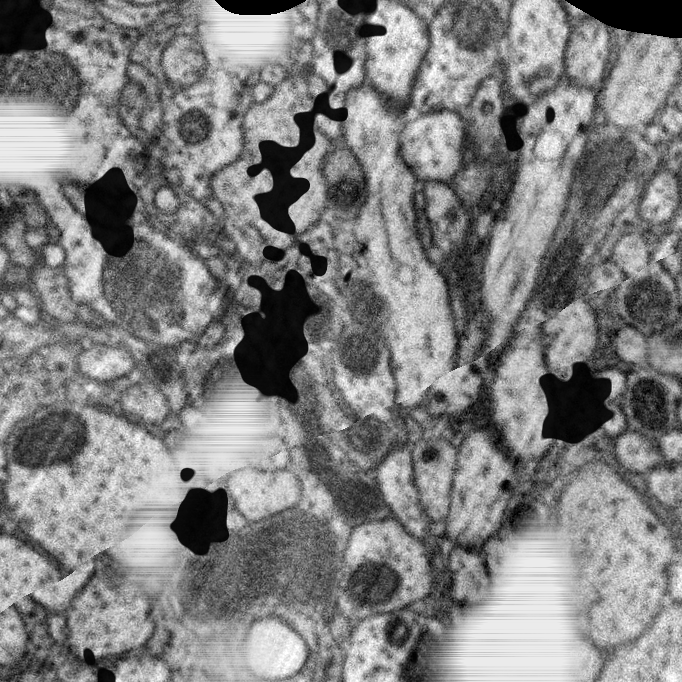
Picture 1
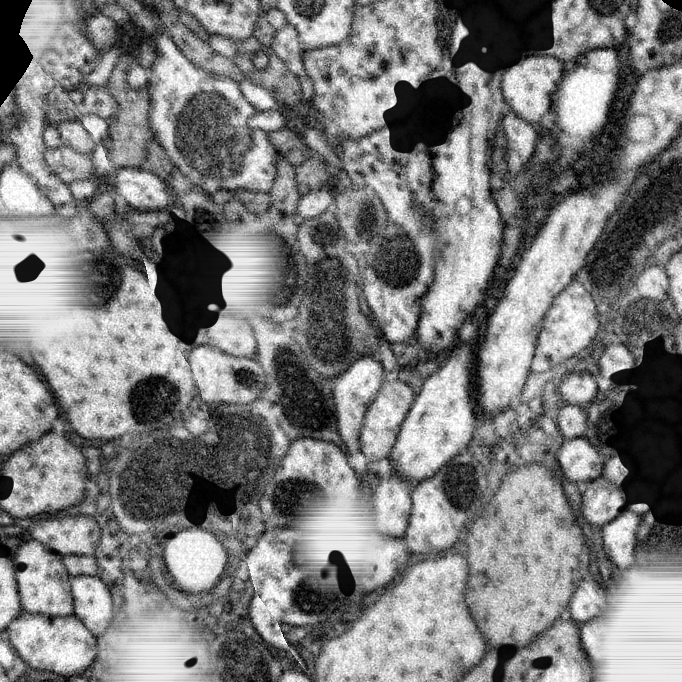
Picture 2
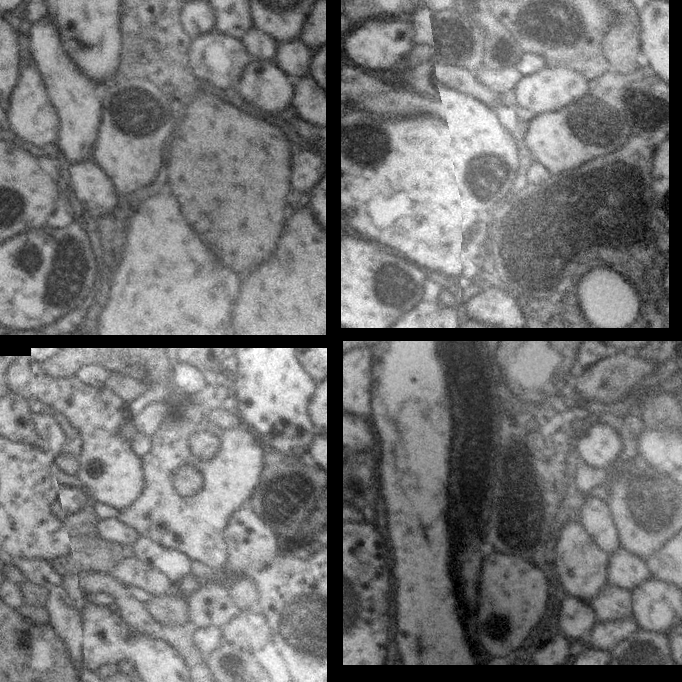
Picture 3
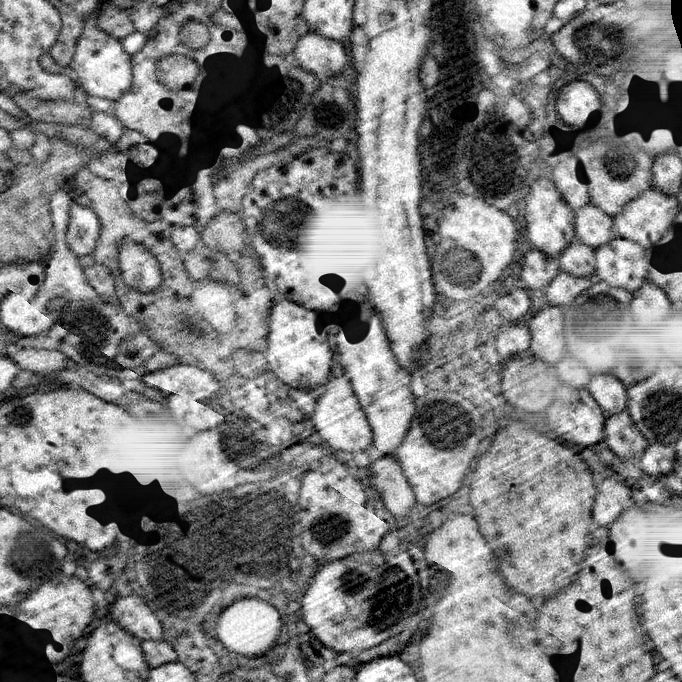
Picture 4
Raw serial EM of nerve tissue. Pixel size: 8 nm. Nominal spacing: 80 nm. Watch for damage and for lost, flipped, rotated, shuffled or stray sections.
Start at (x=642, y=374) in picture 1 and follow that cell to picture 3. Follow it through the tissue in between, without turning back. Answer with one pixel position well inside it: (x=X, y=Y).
(x=232, y=3)

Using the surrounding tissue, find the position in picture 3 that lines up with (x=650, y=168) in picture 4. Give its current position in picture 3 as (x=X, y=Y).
(x=681, y=512)

